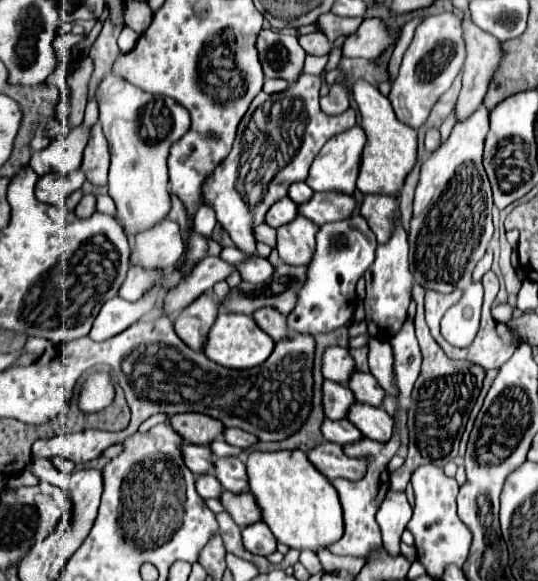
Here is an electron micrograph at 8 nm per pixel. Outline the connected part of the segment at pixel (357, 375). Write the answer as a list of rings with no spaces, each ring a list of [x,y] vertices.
[[[355,370],[355,372],[349,376],[347,388],[353,392],[355,400],[365,402],[365,404],[381,406],[383,396],[385,396],[385,390],[377,384],[377,380],[373,378],[373,374],[369,374],[369,372],[359,372],[359,370]]]

